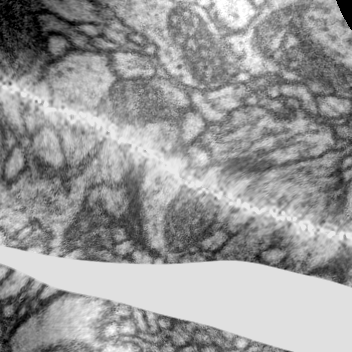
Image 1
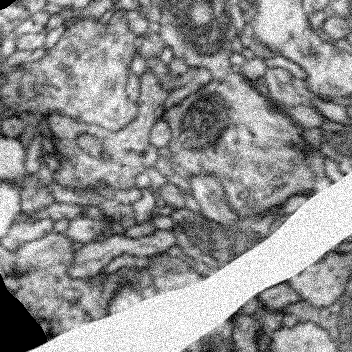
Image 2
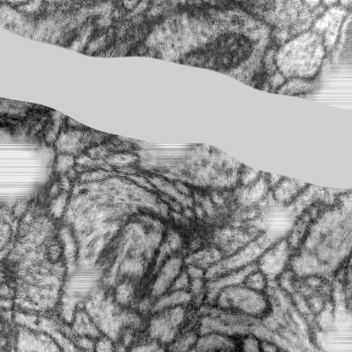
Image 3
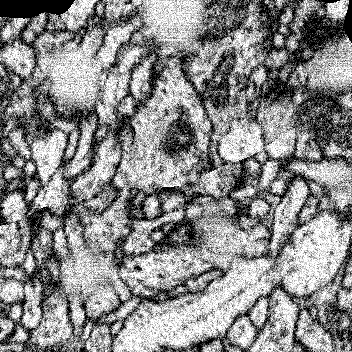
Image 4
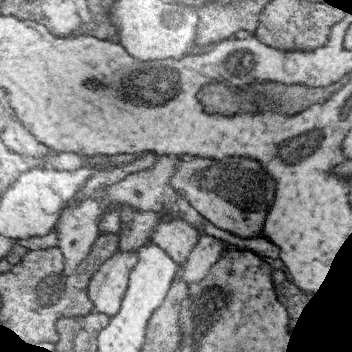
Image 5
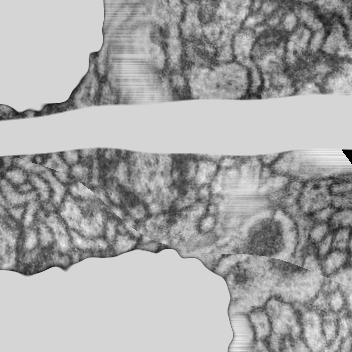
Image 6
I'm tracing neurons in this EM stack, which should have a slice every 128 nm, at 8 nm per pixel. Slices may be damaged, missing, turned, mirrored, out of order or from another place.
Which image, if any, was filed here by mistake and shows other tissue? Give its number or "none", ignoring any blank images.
5

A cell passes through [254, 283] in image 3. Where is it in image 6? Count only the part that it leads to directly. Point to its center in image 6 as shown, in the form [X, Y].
[260, 321]

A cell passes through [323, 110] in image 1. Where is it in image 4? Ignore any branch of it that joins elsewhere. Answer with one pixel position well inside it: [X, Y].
[243, 333]

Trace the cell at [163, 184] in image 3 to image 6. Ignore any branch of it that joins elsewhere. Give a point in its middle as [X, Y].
[125, 245]

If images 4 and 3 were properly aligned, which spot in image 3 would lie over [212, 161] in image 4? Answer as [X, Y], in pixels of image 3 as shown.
[261, 65]

